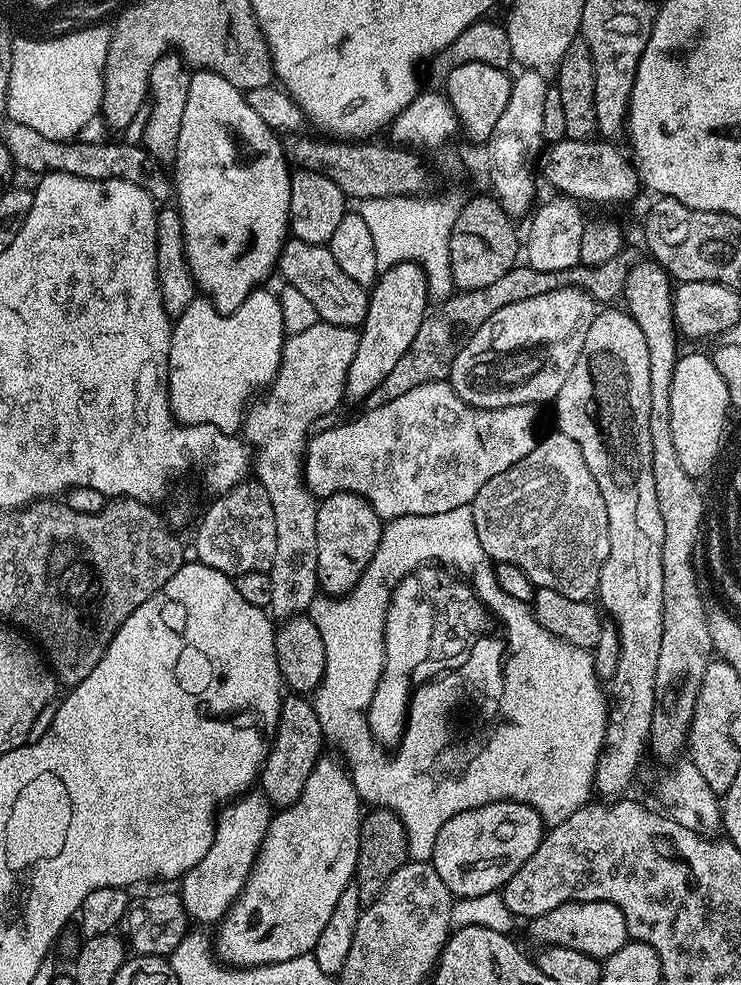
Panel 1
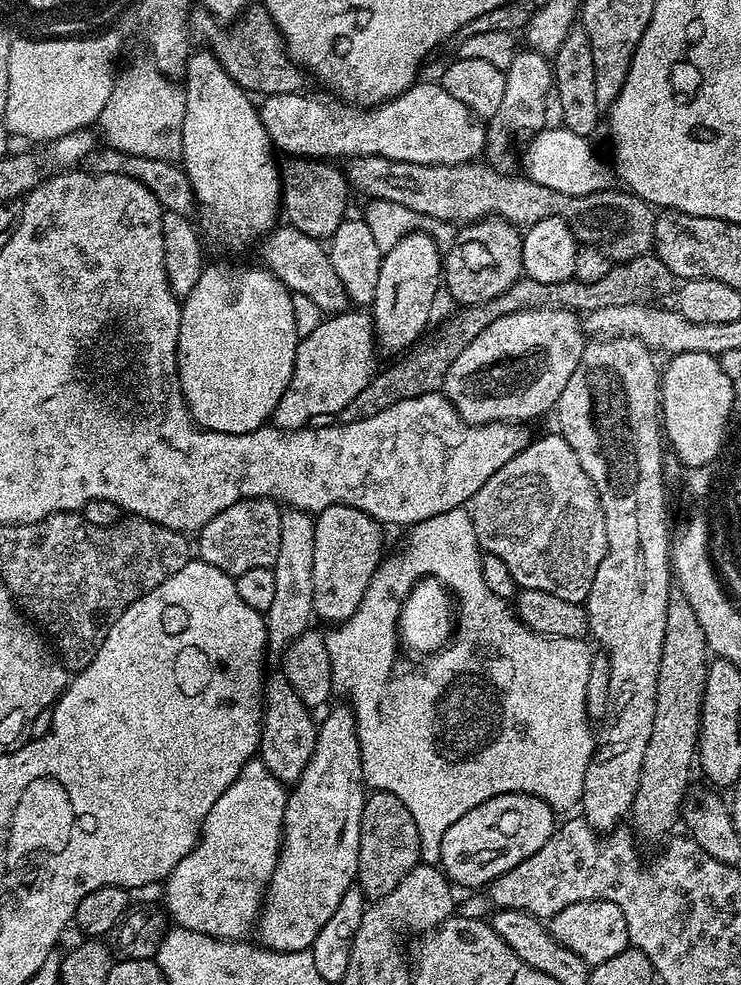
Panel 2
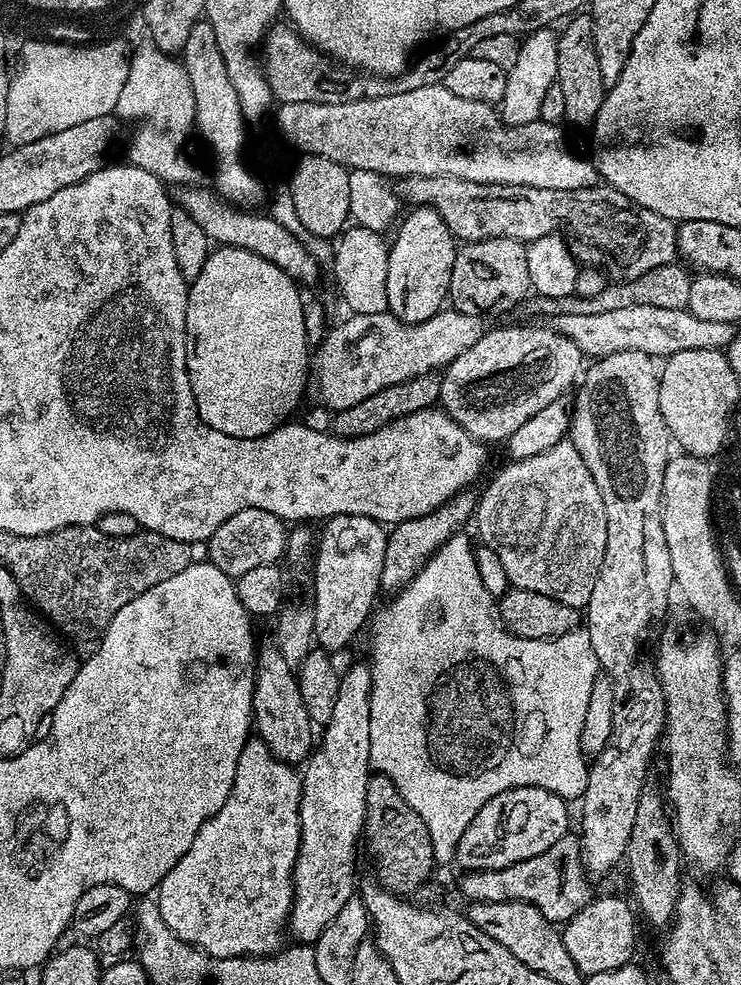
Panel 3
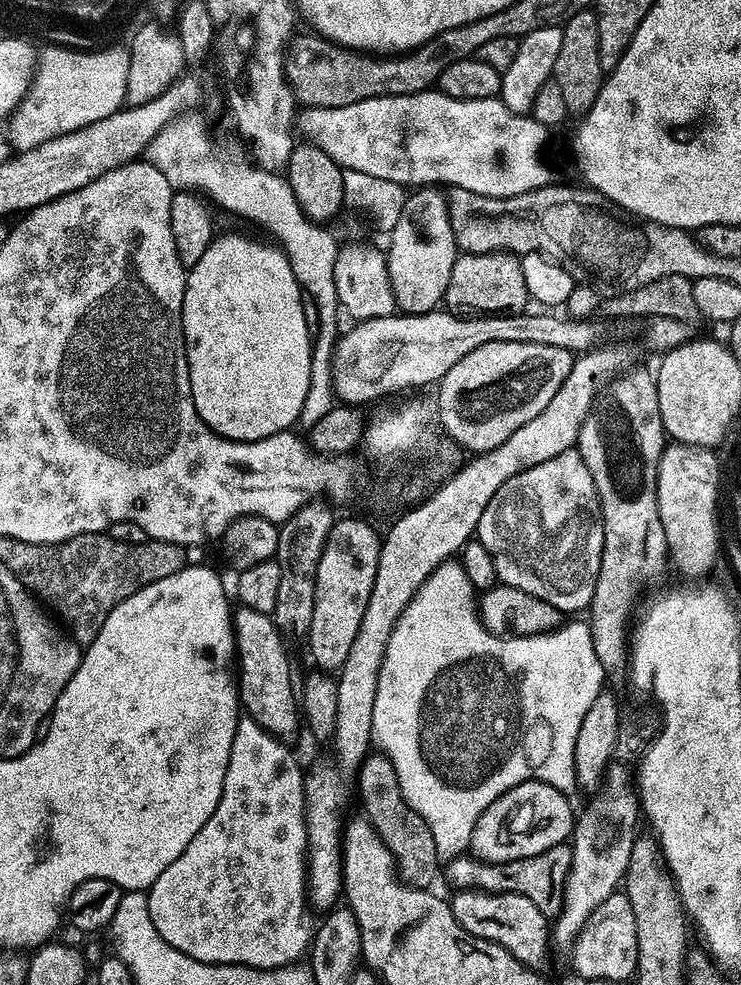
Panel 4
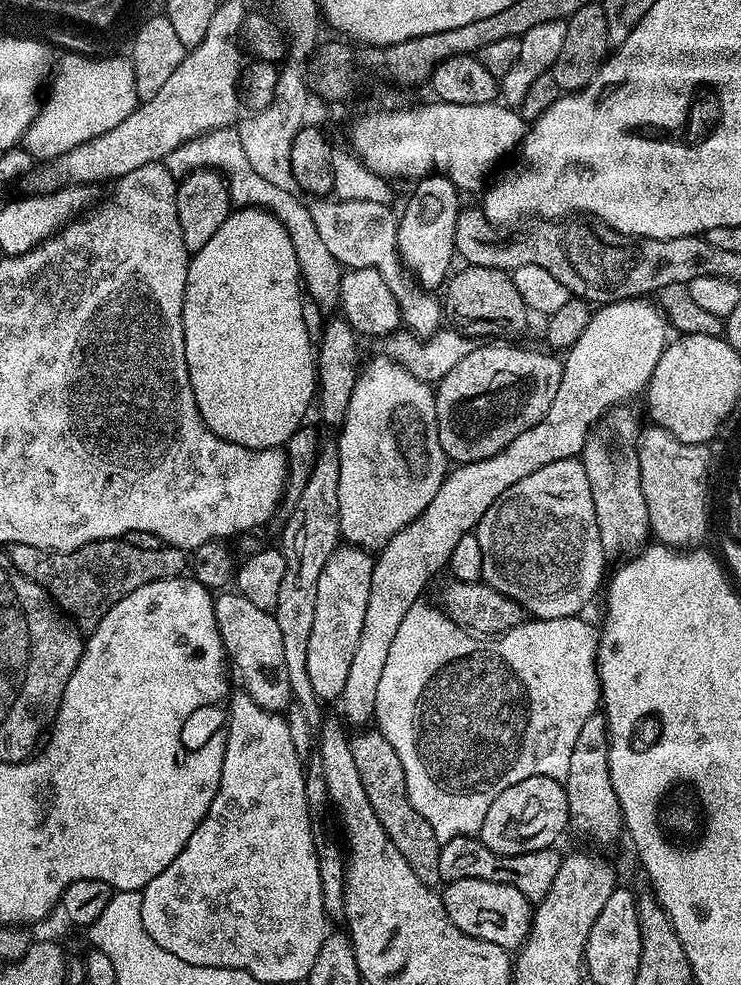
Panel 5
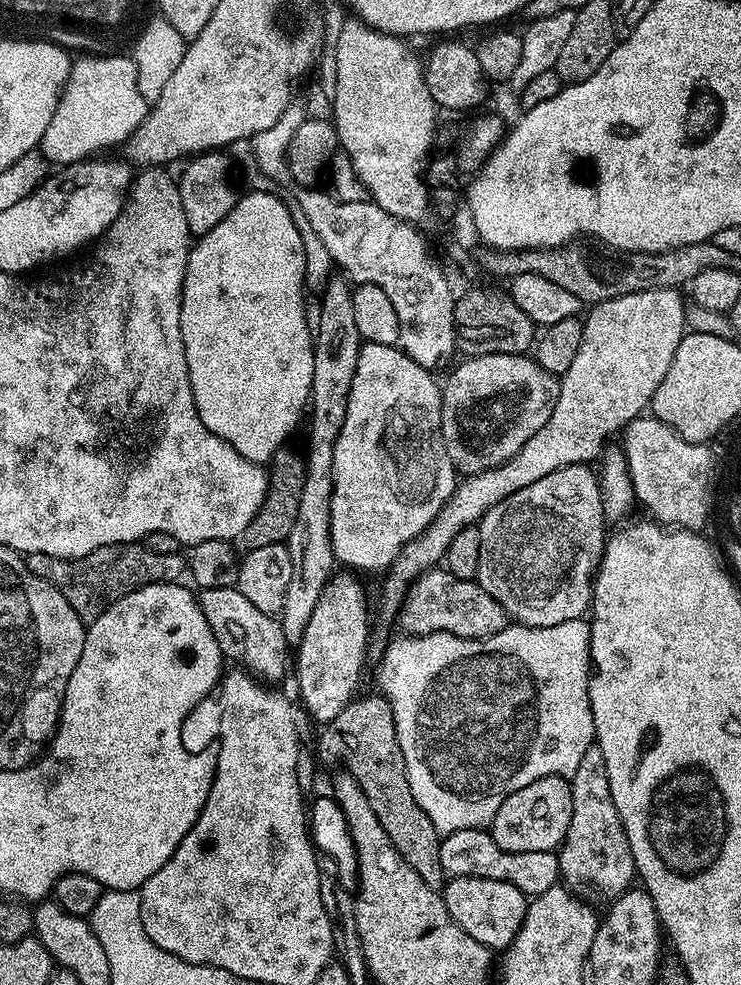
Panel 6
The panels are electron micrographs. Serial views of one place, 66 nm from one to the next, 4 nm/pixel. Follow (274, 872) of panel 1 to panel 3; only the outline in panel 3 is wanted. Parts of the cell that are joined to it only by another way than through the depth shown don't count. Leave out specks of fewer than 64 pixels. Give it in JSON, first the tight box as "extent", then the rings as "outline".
{"extent":[287,663,371,944],"outline":[[[367,663],[352,664],[343,669],[338,694],[334,698],[334,710],[330,722],[323,725],[321,734],[302,768],[300,776],[300,848],[296,864],[292,868],[292,909],[287,916],[287,927],[299,943],[312,944],[330,918],[346,906],[354,894],[356,884],[356,844],[361,843],[366,814],[366,790],[370,775],[370,696],[371,673]]]}

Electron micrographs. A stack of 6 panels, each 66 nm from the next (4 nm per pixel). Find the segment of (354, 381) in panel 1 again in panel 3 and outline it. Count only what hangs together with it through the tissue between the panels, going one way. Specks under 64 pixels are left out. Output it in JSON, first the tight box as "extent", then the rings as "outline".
{"extent":[386,206,457,324],"outline":[[[416,206],[400,224],[396,237],[388,244],[388,265],[386,266],[386,302],[387,311],[403,324],[417,324],[430,318],[435,312],[445,307],[448,287],[450,286],[450,270],[456,257],[457,241],[452,231],[442,222],[433,208]]]}

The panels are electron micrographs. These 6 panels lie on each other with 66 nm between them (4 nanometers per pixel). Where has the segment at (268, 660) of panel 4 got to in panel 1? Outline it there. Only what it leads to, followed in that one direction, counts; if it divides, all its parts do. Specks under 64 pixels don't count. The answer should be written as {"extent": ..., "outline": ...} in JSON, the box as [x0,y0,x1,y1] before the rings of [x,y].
{"extent":[258,694,326,809],"outline":[[[288,694],[280,702],[280,721],[276,727],[276,739],[268,749],[268,757],[258,777],[264,797],[277,809],[288,808],[302,794],[310,770],[320,761],[325,751],[326,737],[318,722],[318,714],[311,699],[300,694]]]}

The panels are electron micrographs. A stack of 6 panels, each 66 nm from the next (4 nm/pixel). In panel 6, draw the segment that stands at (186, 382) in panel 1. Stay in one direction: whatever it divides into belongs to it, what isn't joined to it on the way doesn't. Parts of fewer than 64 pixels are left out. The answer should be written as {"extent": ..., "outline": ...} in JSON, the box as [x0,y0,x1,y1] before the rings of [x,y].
{"extent":[180,190,314,466],"outline":[[[252,190],[250,192],[249,196],[241,195],[239,199],[237,199],[236,205],[230,210],[230,214],[226,214],[226,218],[222,218],[222,222],[218,222],[218,226],[214,226],[214,230],[210,230],[205,236],[199,237],[199,239],[191,245],[188,261],[186,262],[186,270],[184,271],[184,289],[182,290],[182,302],[180,303],[180,325],[182,326],[182,342],[186,350],[186,366],[188,367],[188,377],[190,378],[190,390],[194,394],[194,406],[198,410],[198,418],[202,418],[206,430],[210,430],[218,438],[225,440],[230,446],[234,446],[234,450],[238,450],[238,454],[242,454],[242,458],[264,466],[271,461],[279,448],[283,448],[289,443],[288,435],[290,435],[299,424],[301,427],[302,421],[305,419],[306,409],[309,407],[312,399],[312,383],[314,382],[314,350],[312,349],[314,337],[310,334],[310,330],[307,329],[307,314],[304,312],[306,301],[306,287],[304,282],[306,251],[303,245],[303,236],[299,232],[299,228],[292,217],[293,209],[284,205],[283,202],[275,196],[275,194],[277,195],[275,191]]]}

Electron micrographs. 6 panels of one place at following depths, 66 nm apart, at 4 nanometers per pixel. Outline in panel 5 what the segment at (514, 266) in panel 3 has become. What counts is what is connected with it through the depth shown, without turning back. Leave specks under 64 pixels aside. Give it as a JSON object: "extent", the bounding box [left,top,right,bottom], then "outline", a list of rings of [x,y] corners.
{"extent":[446,264,530,332],"outline":[[[478,264],[464,266],[464,269],[458,272],[446,284],[446,308],[450,316],[464,324],[489,324],[500,332],[520,332],[527,326],[530,309],[526,306],[522,294],[518,294],[509,273],[500,268]]]}

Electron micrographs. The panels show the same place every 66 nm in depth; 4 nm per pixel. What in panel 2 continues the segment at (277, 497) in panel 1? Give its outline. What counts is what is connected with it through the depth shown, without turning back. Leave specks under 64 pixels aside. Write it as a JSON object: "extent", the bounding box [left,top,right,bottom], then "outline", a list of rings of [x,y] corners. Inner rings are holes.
{"extent":[266,310,376,654],"outline":[[[347,310],[324,318],[296,345],[294,374],[276,407],[275,427],[281,430],[303,428],[319,421],[316,420],[319,416],[332,418],[350,406],[350,402],[354,402],[354,398],[358,398],[372,380],[372,359],[376,352],[376,330],[367,311]],[[295,510],[281,511],[281,541],[279,543],[278,556],[271,567],[274,574],[274,583],[278,591],[274,594],[274,602],[266,613],[268,626],[268,646],[276,654],[283,653],[296,639],[309,631],[311,620],[314,620],[312,607],[314,606],[314,520],[309,513]]]}

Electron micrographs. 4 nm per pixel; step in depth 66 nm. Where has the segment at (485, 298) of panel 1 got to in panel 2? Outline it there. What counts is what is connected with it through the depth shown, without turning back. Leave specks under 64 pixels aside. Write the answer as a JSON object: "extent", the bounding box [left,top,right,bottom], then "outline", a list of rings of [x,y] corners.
{"extent":[338,253,676,424],"outline":[[[655,253],[639,255],[627,262],[613,265],[605,277],[598,282],[582,283],[575,278],[564,283],[550,284],[537,282],[522,276],[510,285],[506,292],[486,303],[465,305],[459,309],[454,318],[450,319],[440,330],[438,336],[430,343],[424,345],[420,350],[415,349],[405,355],[397,365],[394,364],[386,369],[381,375],[375,373],[371,382],[338,413],[341,424],[350,422],[362,422],[362,418],[370,418],[381,410],[386,410],[395,402],[405,401],[406,398],[420,397],[422,394],[440,392],[445,384],[446,374],[454,359],[462,354],[462,350],[470,344],[494,322],[495,318],[505,317],[506,314],[517,313],[518,310],[540,309],[540,308],[564,308],[575,312],[587,314],[595,309],[605,309],[609,306],[624,306],[641,303],[648,296],[662,296],[668,293],[672,286],[675,287],[676,277],[660,257]]]}

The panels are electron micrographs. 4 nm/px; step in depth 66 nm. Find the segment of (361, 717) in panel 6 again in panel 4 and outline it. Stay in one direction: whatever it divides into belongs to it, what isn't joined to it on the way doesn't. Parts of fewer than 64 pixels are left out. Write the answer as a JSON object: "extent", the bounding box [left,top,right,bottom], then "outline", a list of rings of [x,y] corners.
{"extent":[359,754,442,889],"outline":[[[383,754],[365,756],[360,762],[359,776],[360,800],[364,803],[363,815],[368,817],[382,842],[386,842],[390,854],[396,860],[396,871],[400,879],[412,888],[431,889],[436,876],[438,880],[438,865],[442,858],[436,853],[434,834],[430,834],[430,826],[426,826],[426,822],[409,806],[406,798],[402,798],[398,774],[390,758]]]}

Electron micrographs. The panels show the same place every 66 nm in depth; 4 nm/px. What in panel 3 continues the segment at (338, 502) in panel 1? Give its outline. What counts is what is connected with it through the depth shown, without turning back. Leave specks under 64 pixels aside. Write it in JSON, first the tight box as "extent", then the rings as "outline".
{"extent":[310,511,388,654],"outline":[[[337,511],[329,515],[322,527],[324,529],[318,532],[314,544],[316,565],[312,568],[310,601],[312,626],[315,643],[321,649],[336,654],[353,638],[363,622],[365,625],[377,603],[376,592],[381,589],[382,558],[388,538],[381,521],[349,512]]]}

